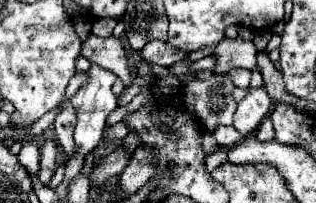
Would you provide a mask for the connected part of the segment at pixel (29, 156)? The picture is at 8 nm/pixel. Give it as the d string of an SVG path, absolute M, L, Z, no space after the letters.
M24 142L24 148L20 150L18 158L20 158L20 164L22 164L30 174L36 174L36 172L40 170L40 150L38 150L36 144Z

